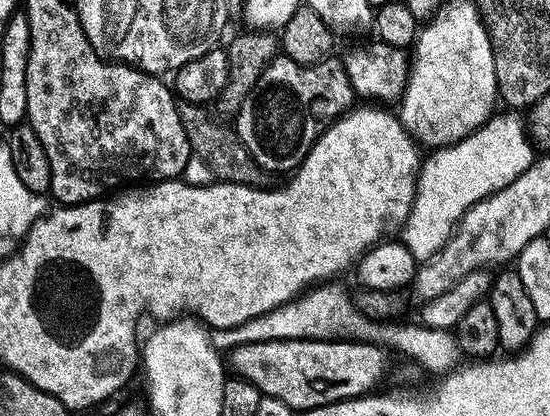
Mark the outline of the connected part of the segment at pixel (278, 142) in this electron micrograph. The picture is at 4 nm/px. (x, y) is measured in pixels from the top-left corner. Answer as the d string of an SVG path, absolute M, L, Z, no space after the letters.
M282 54L267 66L250 91L250 97L236 117L236 133L255 162L267 173L290 174L302 167L323 132L335 120L342 119L355 104L356 93L341 59L298 64Z

